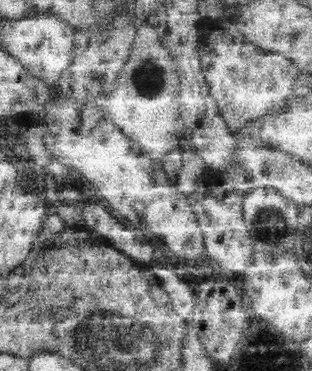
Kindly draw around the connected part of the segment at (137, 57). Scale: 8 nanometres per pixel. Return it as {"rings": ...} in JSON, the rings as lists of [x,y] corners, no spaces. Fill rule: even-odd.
{"rings":[[[144,26],[138,30],[130,60],[124,64],[117,80],[108,89],[100,90],[94,100],[100,106],[102,118],[115,124],[127,138],[142,142],[142,146],[146,146],[148,150],[147,154],[165,155],[172,148],[170,142],[174,138],[180,138],[180,134],[184,132],[185,122],[172,120],[174,116],[178,116],[179,110],[178,102],[172,100],[172,98],[178,98],[178,92],[176,92],[178,80],[175,60],[169,50],[162,45],[160,35],[154,28]],[[138,94],[146,94],[146,96],[138,96]],[[148,94],[158,94],[158,96],[154,98]],[[162,148],[164,148],[164,154],[158,154],[158,150],[162,152]]]}

